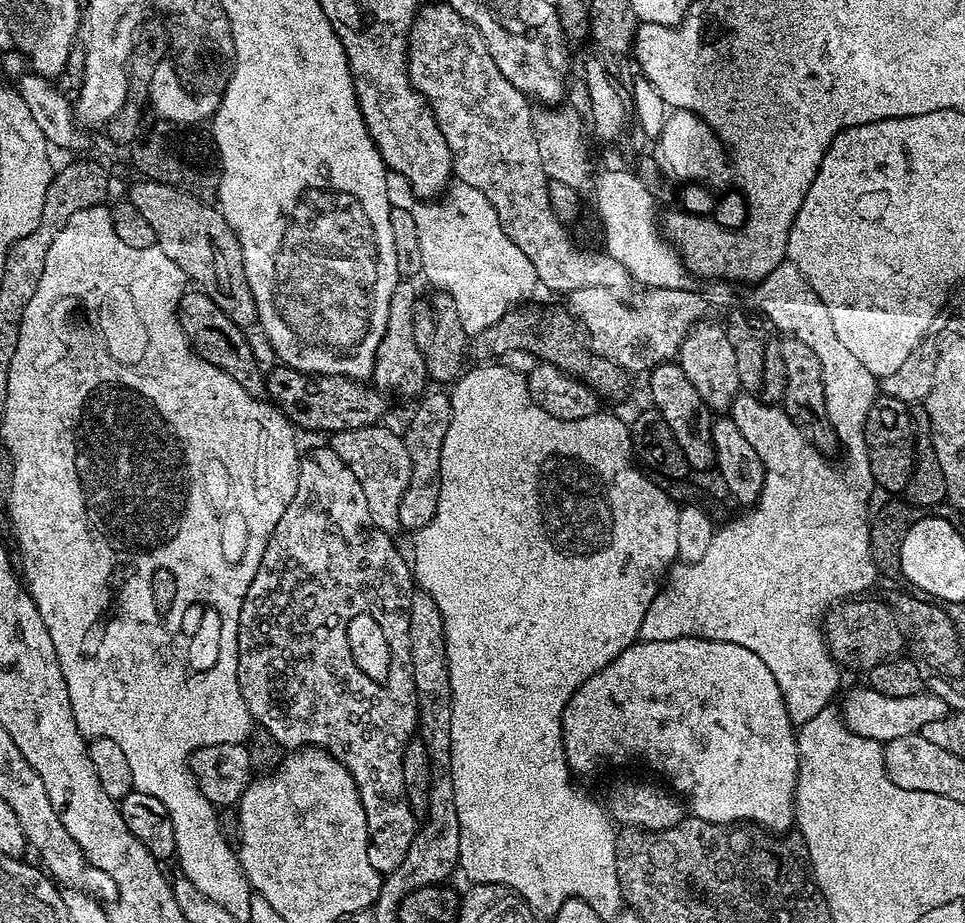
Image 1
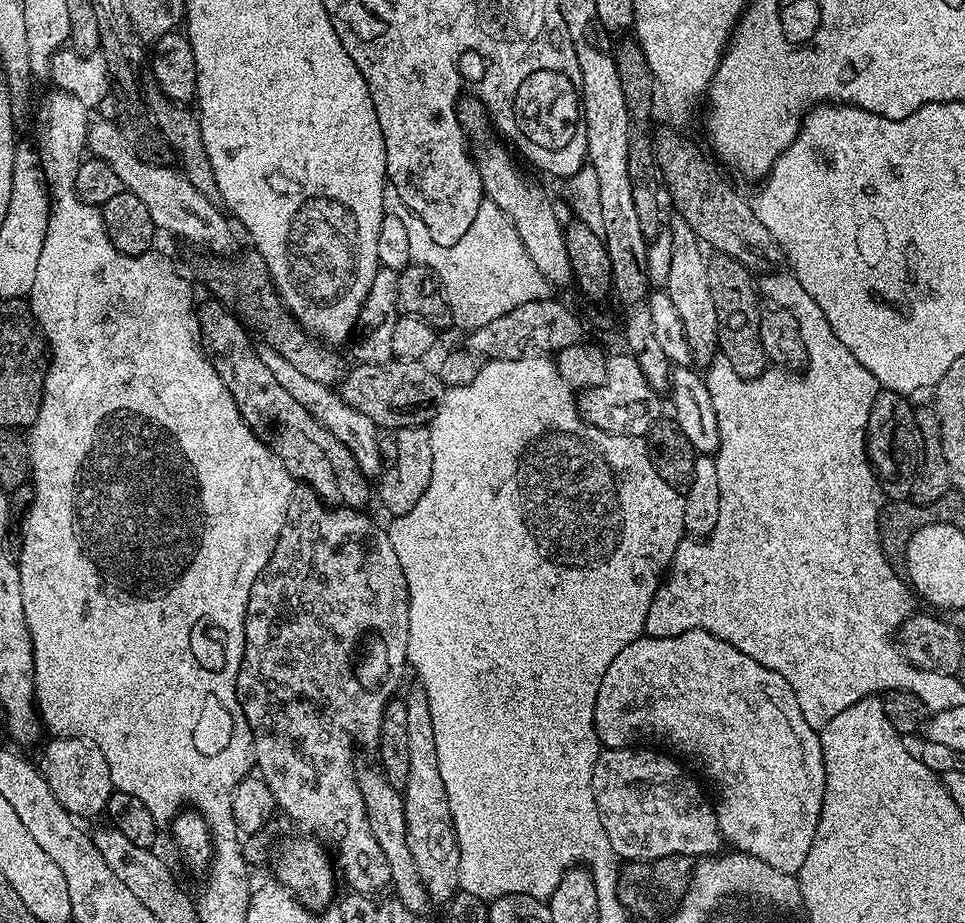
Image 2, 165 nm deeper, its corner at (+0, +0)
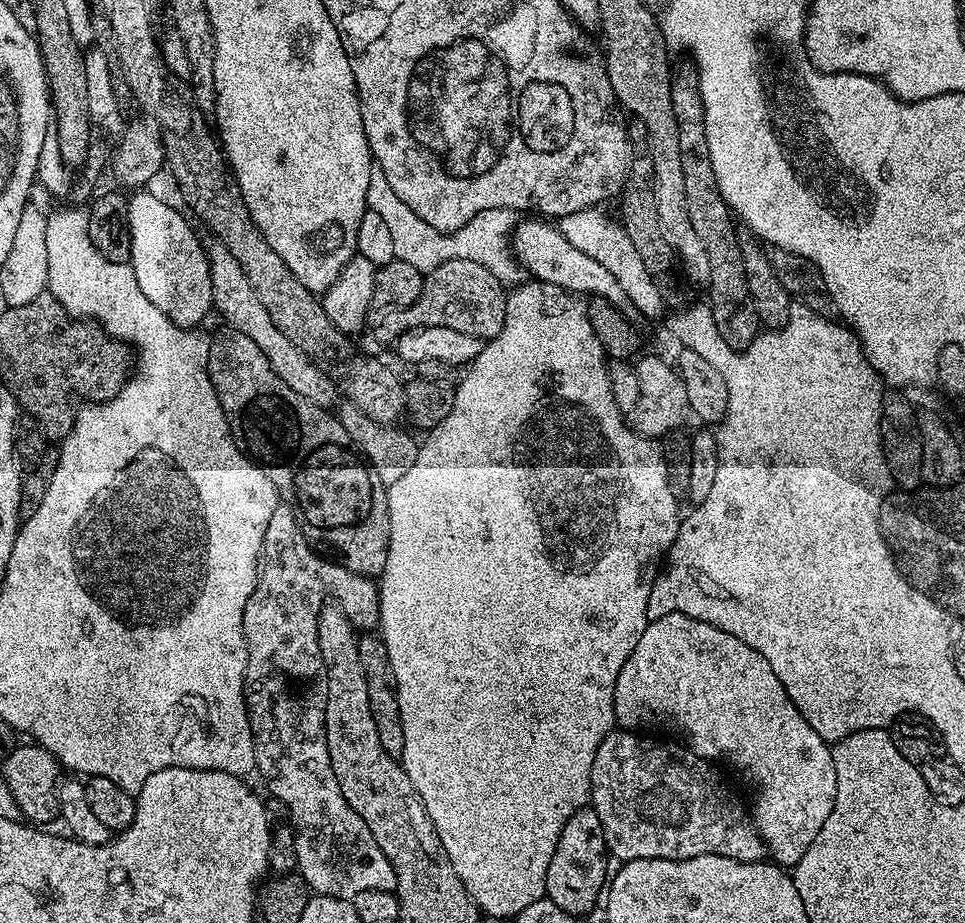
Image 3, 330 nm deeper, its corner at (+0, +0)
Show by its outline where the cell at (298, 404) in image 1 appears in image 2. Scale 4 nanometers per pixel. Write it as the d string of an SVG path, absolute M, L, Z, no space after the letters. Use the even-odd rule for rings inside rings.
M393 358L384 364L358 364L345 373L341 380L338 391L340 397L348 405L366 414L366 418L373 420L380 430L394 428L418 428L431 425L432 419L438 414L438 406L442 402L446 391L444 383L439 375L427 368L423 359L399 359Z

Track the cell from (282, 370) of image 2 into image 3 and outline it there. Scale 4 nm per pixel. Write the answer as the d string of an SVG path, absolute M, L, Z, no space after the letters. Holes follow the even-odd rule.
M212 242L212 245L207 245L206 251L210 266L212 302L215 311L220 311L221 318L225 320L223 323L246 334L246 338L250 338L250 342L254 342L254 346L258 346L258 350L266 354L266 362L270 362L274 374L278 374L278 378L282 378L282 382L286 382L290 390L302 394L302 398L314 402L320 408L331 409L336 400L336 392L338 396L337 381L335 384L326 373L319 373L315 368L317 365L309 362L304 353L297 350L294 342L290 342L290 338L286 338L278 330L278 326L274 326L270 314L266 314L266 306L262 306L258 294L254 294L254 286L250 286L250 278L242 274L242 266L238 266L234 254L230 254L226 246Z

